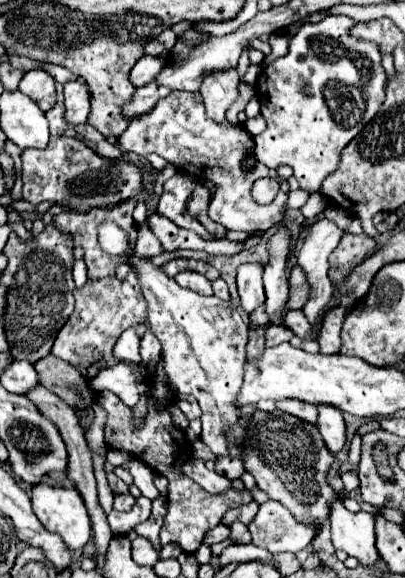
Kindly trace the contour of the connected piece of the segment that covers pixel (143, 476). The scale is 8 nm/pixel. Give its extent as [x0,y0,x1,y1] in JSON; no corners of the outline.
[126,459,158,501]

